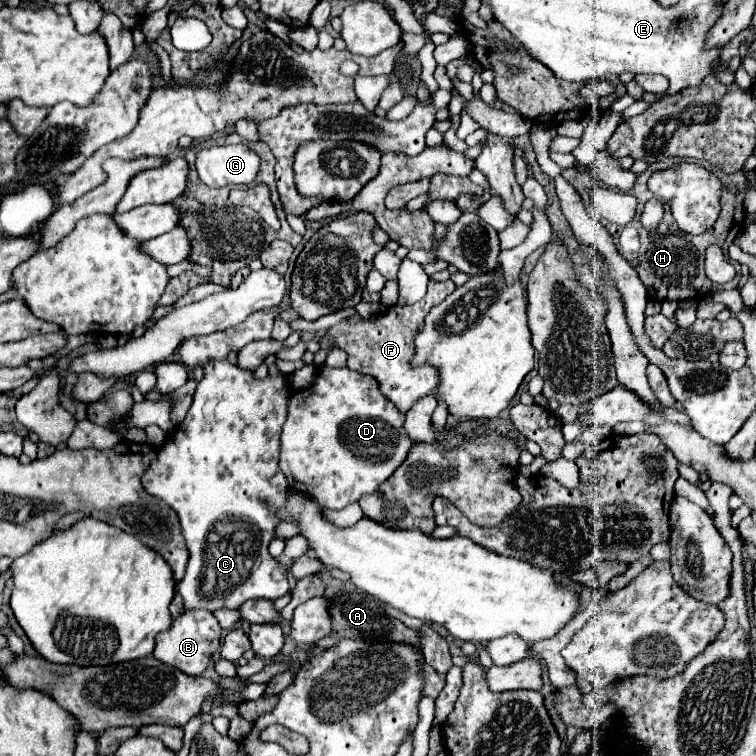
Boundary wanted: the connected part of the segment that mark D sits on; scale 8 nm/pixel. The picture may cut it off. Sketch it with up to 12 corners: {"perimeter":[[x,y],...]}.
{"perimeter":[[320,367],[280,441],[326,509],[374,493],[412,447],[374,377]]}

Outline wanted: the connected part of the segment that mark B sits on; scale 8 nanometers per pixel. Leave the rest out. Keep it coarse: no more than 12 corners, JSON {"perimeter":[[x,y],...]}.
{"perimeter":[[204,609],[184,611],[156,637],[154,657],[202,675],[222,629]]}

